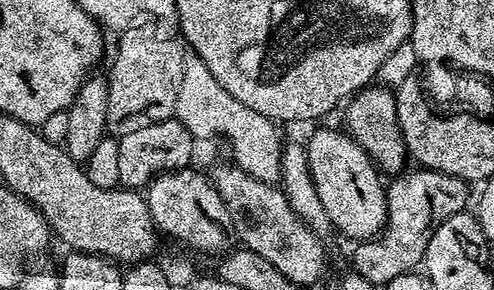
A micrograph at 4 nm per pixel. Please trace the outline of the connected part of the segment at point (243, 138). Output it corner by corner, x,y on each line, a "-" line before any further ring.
191,51
184,55
184,74
182,83
178,85
178,99
176,100
175,120
190,131
193,139
208,137
212,129
216,133
224,132
228,141
232,144
232,153
235,164
240,166
254,179
269,183
279,182
280,179
280,158
282,156
282,140
280,141
281,129
277,122
271,121
266,115
258,115
258,111
250,111
214,75
210,75
210,67
202,63
198,54

